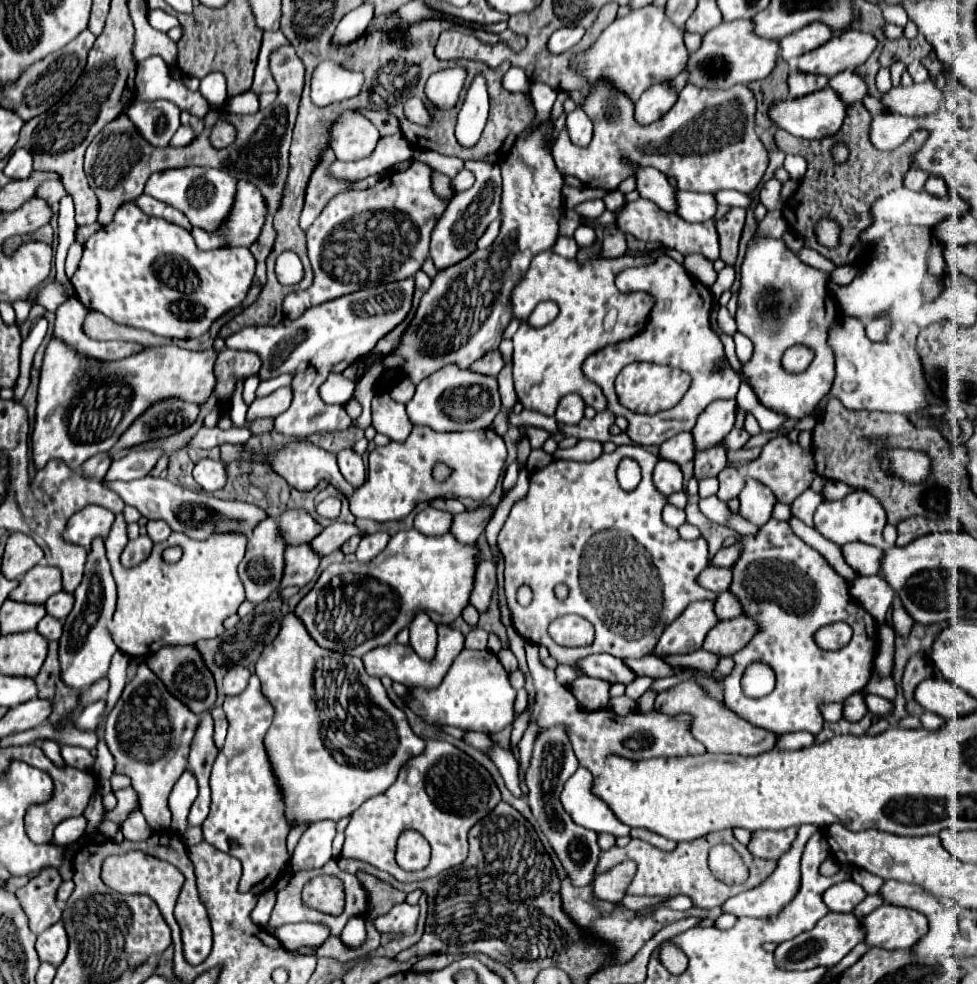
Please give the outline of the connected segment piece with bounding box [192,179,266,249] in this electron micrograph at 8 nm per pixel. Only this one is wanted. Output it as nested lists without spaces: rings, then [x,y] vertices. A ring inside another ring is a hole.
[[[240,179],[236,185],[236,199],[232,211],[224,219],[224,223],[216,231],[204,231],[200,227],[192,227],[192,237],[198,249],[216,249],[222,245],[242,245],[250,247],[264,223],[266,203],[260,191]]]

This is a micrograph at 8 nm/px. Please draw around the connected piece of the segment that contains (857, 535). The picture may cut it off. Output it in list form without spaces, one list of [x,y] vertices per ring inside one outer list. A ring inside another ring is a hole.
[[[856,489],[840,501],[820,503],[820,507],[816,509],[816,515],[814,515],[816,531],[836,545],[860,541],[860,543],[874,545],[874,547],[884,547],[884,537],[882,537],[884,525],[886,525],[886,513],[884,513],[880,501],[876,501],[864,489]]]

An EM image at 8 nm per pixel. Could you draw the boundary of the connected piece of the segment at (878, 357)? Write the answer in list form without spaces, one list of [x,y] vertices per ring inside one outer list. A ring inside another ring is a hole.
[[[844,317],[844,321],[834,323],[830,327],[828,345],[834,351],[836,359],[836,377],[834,385],[826,397],[818,403],[810,414],[817,416],[822,413],[828,399],[836,397],[842,401],[846,409],[868,409],[868,411],[888,411],[888,413],[902,413],[908,419],[916,419],[916,411],[926,407],[924,393],[916,387],[912,369],[906,359],[900,357],[898,351],[888,349],[884,343],[870,341],[866,337],[866,329],[856,317]]]

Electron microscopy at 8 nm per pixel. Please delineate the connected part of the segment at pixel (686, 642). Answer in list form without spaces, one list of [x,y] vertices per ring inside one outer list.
[[[714,601],[690,603],[684,609],[684,613],[664,629],[662,637],[654,647],[654,655],[656,657],[686,655],[700,649],[706,633],[718,623],[712,603]]]

